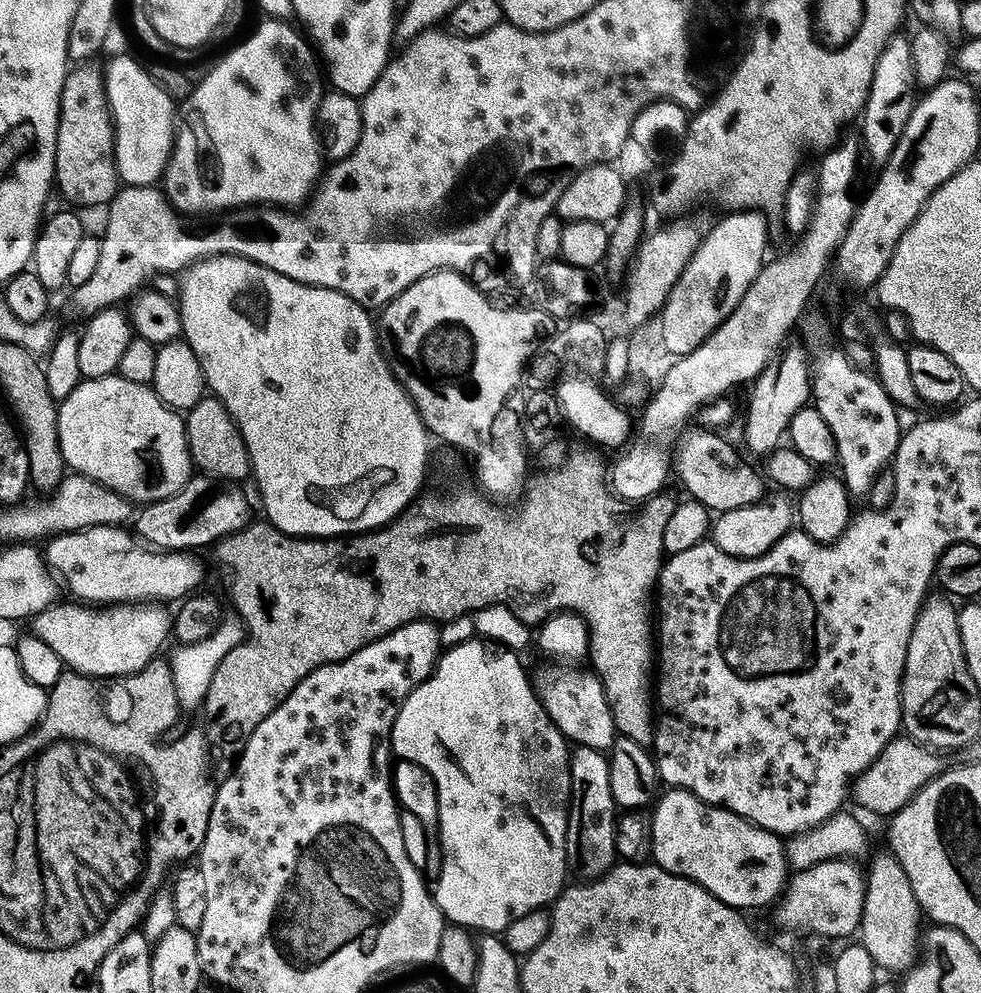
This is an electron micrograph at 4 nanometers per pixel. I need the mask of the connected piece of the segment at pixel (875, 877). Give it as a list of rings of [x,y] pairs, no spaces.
[[[883,851],[873,858],[872,866],[866,870],[858,940],[876,963],[877,969],[884,971],[885,968],[888,972],[904,974],[918,959],[918,945],[922,940],[922,913],[920,903],[914,898],[910,878],[906,878],[906,870],[902,870],[891,851]]]

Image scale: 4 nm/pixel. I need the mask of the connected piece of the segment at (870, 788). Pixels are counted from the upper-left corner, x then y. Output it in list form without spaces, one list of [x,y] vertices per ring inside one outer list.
[[[900,734],[881,750],[875,762],[852,782],[852,797],[858,805],[876,814],[895,815],[900,808],[916,795],[933,777],[943,771],[939,756],[927,745],[922,745],[911,737]]]

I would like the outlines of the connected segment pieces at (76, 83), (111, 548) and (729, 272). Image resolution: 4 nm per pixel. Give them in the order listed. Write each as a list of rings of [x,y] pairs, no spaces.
[[[84,62],[73,67],[64,79],[60,95],[54,184],[70,203],[77,204],[72,205],[77,209],[107,206],[118,191],[116,133],[104,89],[104,73],[94,65]]]
[[[96,526],[80,532],[63,532],[47,541],[46,563],[61,581],[68,583],[77,601],[89,606],[113,606],[129,602],[148,602],[155,598],[160,602],[185,599],[204,580],[204,568],[198,555],[191,551],[161,551],[145,546],[124,526]]]
[[[745,210],[742,212],[729,212],[727,214],[721,215],[721,220],[713,226],[709,232],[705,231],[703,233],[700,245],[696,248],[696,253],[692,255],[692,259],[688,261],[688,265],[683,268],[682,273],[680,274],[678,280],[675,282],[671,291],[668,294],[668,297],[660,311],[658,318],[663,342],[666,349],[669,353],[676,358],[685,356],[687,353],[690,353],[691,350],[694,350],[698,347],[701,342],[703,342],[706,337],[710,335],[720,324],[725,320],[726,317],[737,308],[738,302],[745,296],[746,290],[749,289],[750,282],[754,280],[757,274],[760,272],[760,269],[764,267],[766,263],[766,255],[764,256],[764,247],[768,244],[768,224],[764,221],[765,213],[760,210]]]

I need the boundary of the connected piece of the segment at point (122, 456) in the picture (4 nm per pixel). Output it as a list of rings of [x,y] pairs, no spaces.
[[[119,374],[93,380],[81,379],[71,394],[59,401],[58,442],[65,465],[72,466],[76,452],[93,452],[96,455],[96,469],[90,472],[93,480],[129,498],[141,496],[144,502],[166,499],[178,493],[194,475],[194,463],[181,413],[166,407],[149,385],[130,382]]]

